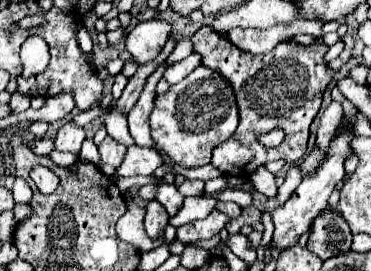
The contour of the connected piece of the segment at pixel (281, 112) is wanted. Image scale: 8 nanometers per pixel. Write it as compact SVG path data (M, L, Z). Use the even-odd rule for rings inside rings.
M202 25L192 35L192 41L194 51L202 55L202 63L230 79L240 109L238 129L228 141L214 149L212 165L218 167L224 175L248 177L266 161L278 159L286 163L300 161L308 149L310 125L320 109L322 93L334 79L334 71L330 71L328 65L324 63L328 45L324 43L298 45L294 41L282 41L266 55L252 55L234 47L224 35L212 31L210 25ZM276 127L282 127L286 131L286 139L280 147L266 149L256 141L260 133L268 133Z

